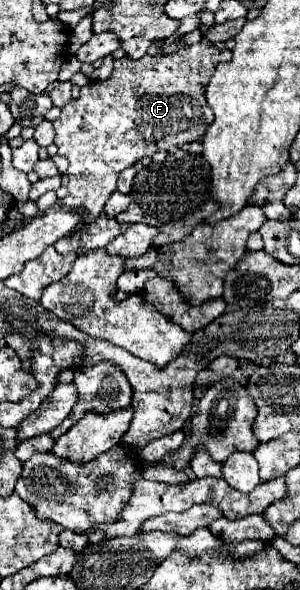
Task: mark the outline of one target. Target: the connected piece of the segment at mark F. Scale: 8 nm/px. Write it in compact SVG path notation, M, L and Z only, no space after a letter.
M182 37L176 39L180 43L178 51L166 55L144 55L142 59L122 57L114 61L114 71L106 81L92 81L82 87L80 97L76 101L66 103L60 117L54 121L56 137L54 143L58 145L58 153L66 155L70 161L68 167L68 195L62 199L64 207L82 207L84 227L90 225L96 215L102 213L104 203L116 191L116 179L126 169L132 167L138 159L146 155L154 155L156 151L168 151L170 147L182 147L186 143L198 141L212 121L212 111L204 99L204 87L208 85L216 65L220 61L228 61L232 53L228 49L216 49L206 43L186 45Z

